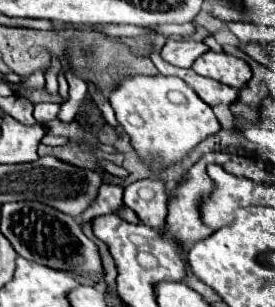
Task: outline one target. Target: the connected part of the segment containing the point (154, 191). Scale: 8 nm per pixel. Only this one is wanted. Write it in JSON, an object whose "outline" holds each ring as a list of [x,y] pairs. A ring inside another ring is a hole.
{"outline":[[[140,179],[124,189],[124,203],[136,211],[138,219],[150,227],[162,227],[168,213],[166,187],[160,179]],[[162,211],[162,217],[156,217]]]}

